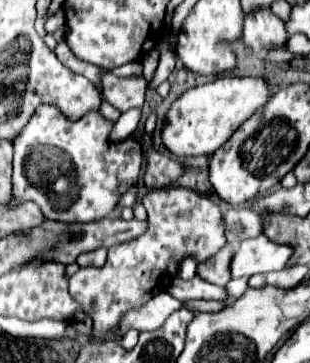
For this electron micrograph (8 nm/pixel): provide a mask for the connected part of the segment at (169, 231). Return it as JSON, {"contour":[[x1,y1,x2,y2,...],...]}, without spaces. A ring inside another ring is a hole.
{"contour":[[175,186,151,190,143,198,143,206,147,210,147,230,131,242,111,246,109,258,101,268,79,268,69,280,71,296,83,304,83,312,93,318,91,334,95,338,115,340,111,328,119,326,121,316,131,308,143,306,153,294,167,290,169,278,179,272,187,254,203,262,217,254,227,242,221,206,195,190]]}

